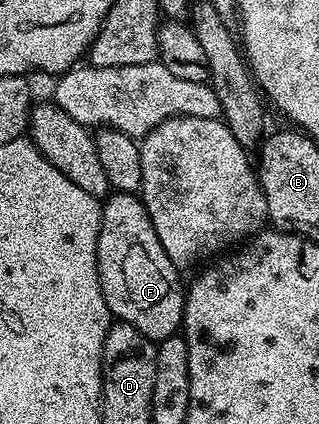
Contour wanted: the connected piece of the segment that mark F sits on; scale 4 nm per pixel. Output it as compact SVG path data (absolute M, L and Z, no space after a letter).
M115 191L102 202L102 206L97 239L97 271L101 291L112 318L118 319L122 324L137 327L141 335L156 343L176 336L183 323L185 285L184 282L179 282L180 270L169 259L169 255L165 255L165 247L161 247L161 239L157 239L157 231L153 231L153 223L149 219L149 211L143 205L142 196Z

